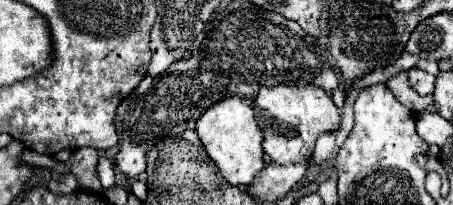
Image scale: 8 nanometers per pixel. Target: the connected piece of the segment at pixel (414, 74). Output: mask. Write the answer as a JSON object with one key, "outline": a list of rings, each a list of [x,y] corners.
{"outline":[[[411,68],[409,70],[409,84],[413,90],[417,90],[417,94],[421,96],[427,96],[433,92],[433,86],[435,86],[435,76],[419,70],[419,68]]]}

